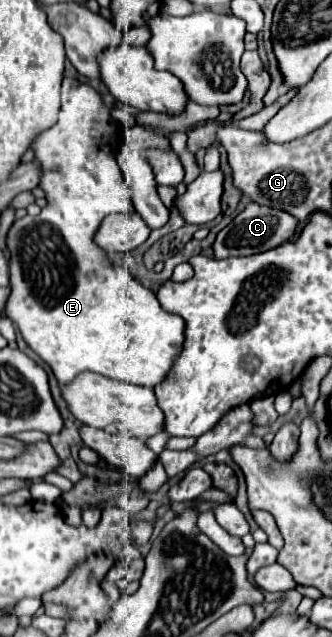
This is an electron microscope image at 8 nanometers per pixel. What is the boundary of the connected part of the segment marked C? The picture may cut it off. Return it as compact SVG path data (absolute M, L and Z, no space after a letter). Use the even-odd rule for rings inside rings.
M249 203L227 227L223 227L217 233L217 239L213 243L213 251L215 251L217 259L263 253L263 251L279 247L283 241L289 241L295 233L295 227L297 227L297 219L291 213L279 211L273 207L261 207L257 203Z

